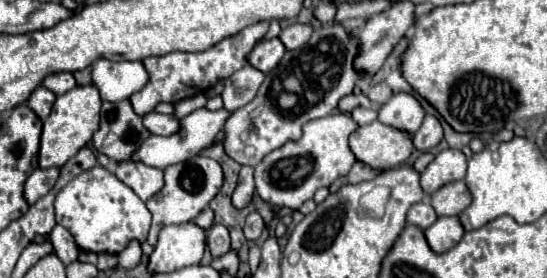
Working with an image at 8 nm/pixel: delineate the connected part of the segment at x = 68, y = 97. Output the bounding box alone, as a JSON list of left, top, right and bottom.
[38,85,100,167]

